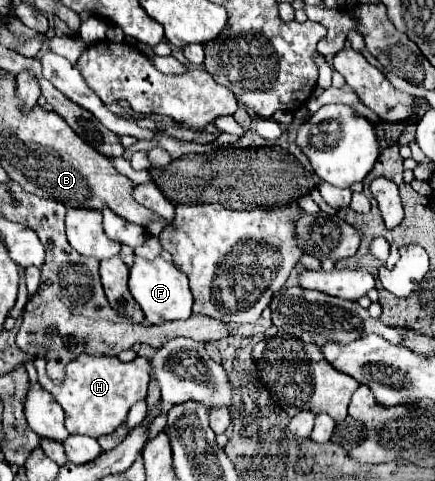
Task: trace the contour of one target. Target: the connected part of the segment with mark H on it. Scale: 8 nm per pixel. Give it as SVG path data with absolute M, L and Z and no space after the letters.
M137 355L131 363L123 363L117 357L77 357L67 365L65 381L55 385L45 373L45 357L35 357L35 367L39 373L39 383L47 389L55 401L65 411L65 427L75 435L89 435L93 439L101 435L111 435L121 423L125 423L127 413L133 403L147 397L147 383L151 375L151 365L147 357Z

